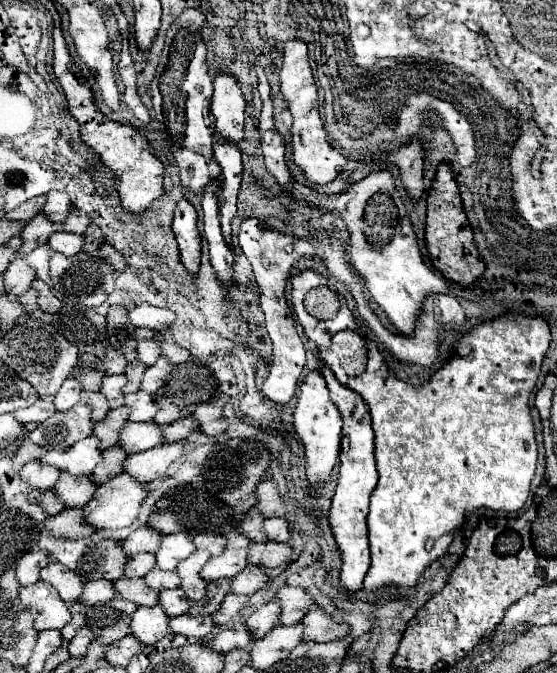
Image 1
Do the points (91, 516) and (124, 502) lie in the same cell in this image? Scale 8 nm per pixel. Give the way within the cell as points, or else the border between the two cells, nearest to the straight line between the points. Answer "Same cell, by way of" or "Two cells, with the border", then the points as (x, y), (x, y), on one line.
Same cell, by way of (108, 508)

